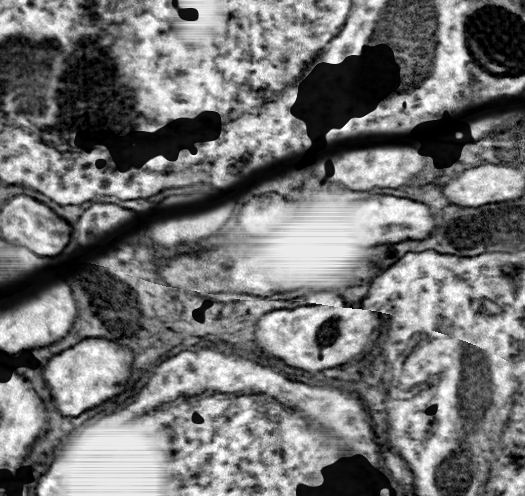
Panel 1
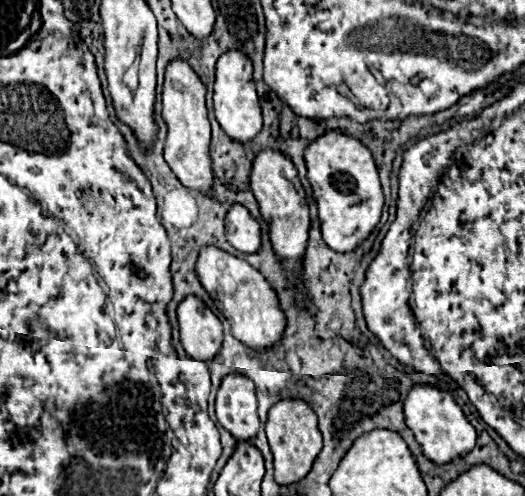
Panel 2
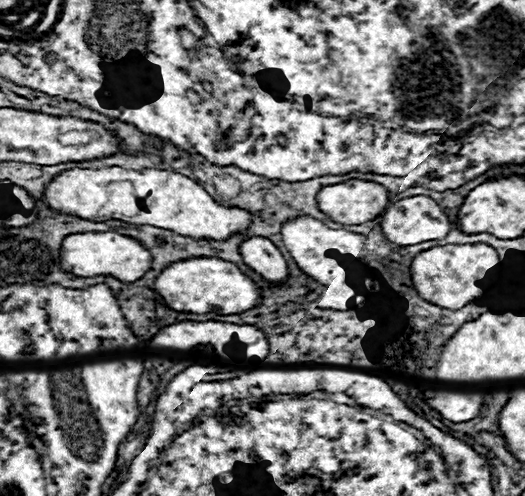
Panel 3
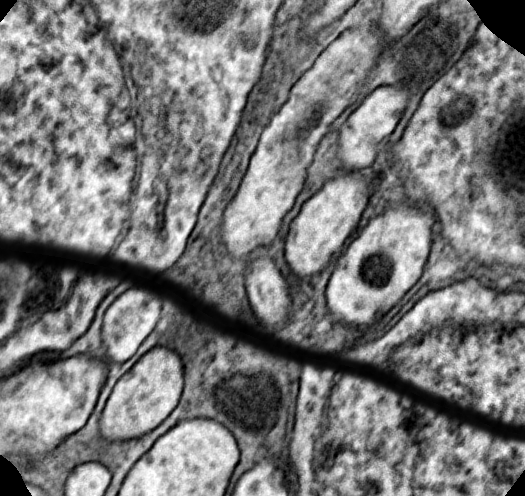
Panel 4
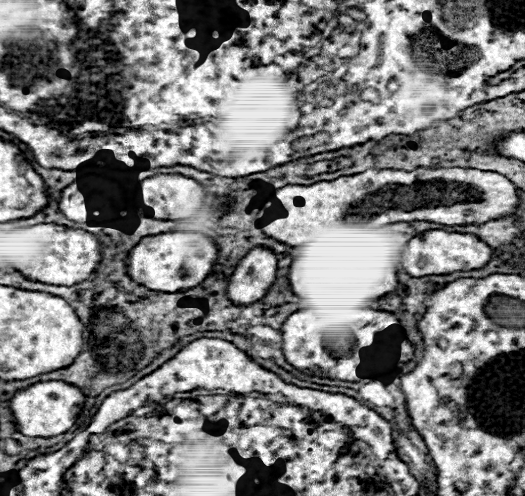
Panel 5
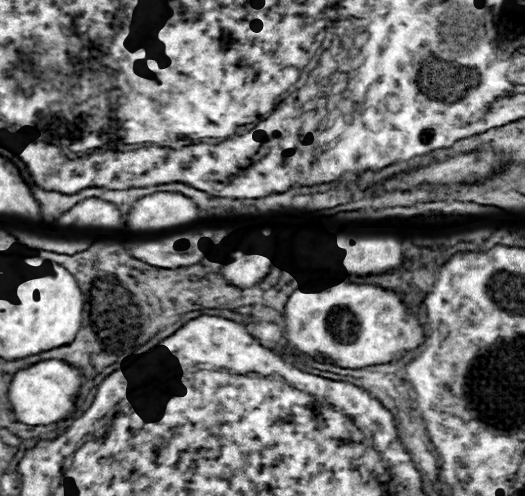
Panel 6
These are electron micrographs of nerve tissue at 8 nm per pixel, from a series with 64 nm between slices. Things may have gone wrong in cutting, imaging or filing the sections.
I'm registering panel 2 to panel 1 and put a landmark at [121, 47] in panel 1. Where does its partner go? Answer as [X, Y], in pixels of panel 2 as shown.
[64, 398]

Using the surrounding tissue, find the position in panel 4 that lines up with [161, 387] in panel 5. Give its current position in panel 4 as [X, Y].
[315, 393]

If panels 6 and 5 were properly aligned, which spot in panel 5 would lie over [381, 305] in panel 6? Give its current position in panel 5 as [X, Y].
[380, 323]

